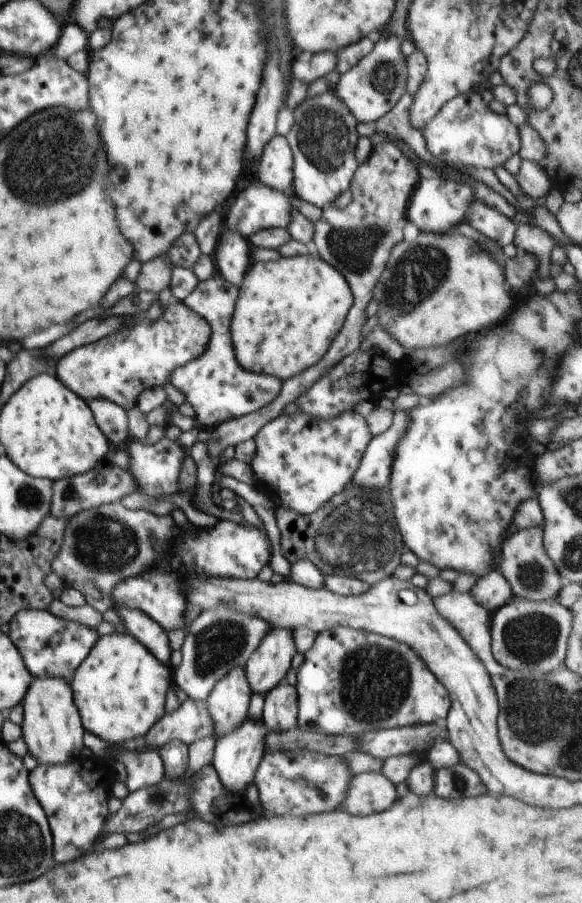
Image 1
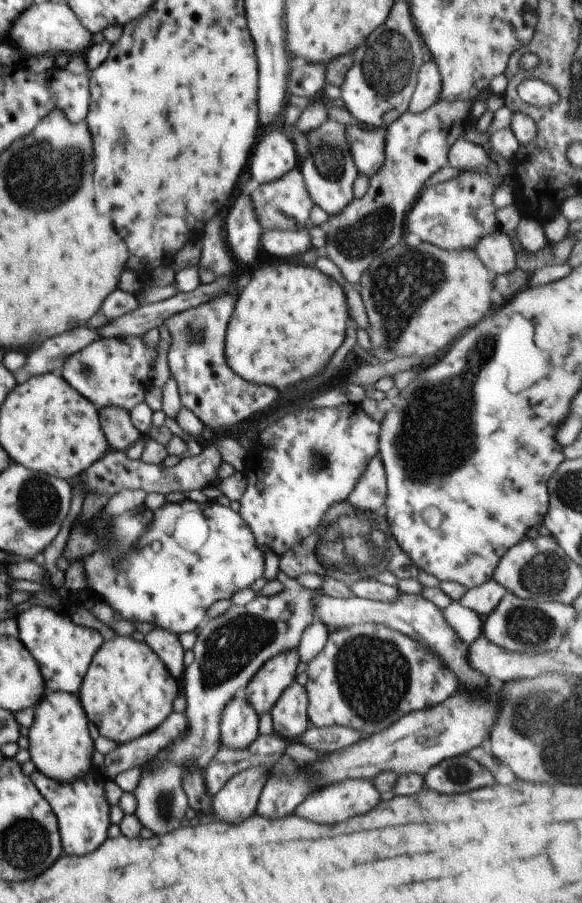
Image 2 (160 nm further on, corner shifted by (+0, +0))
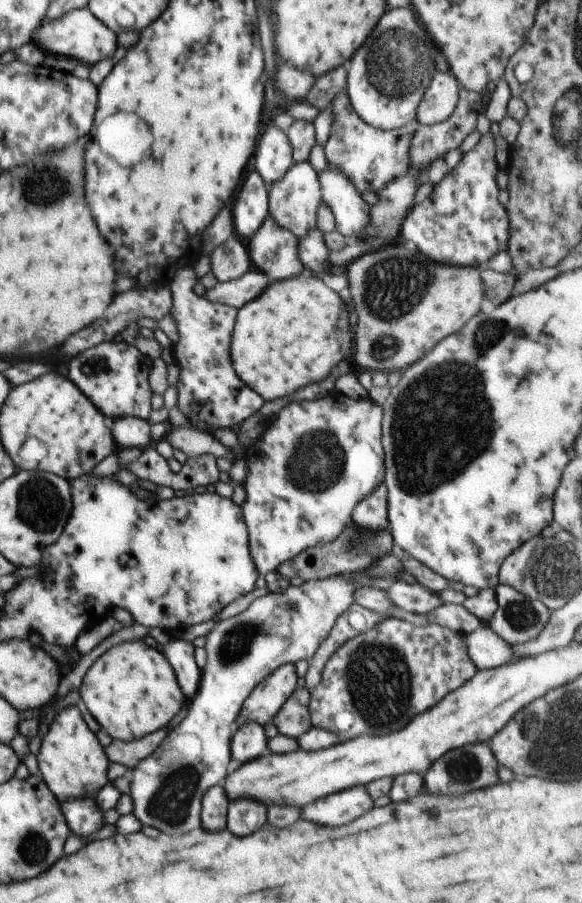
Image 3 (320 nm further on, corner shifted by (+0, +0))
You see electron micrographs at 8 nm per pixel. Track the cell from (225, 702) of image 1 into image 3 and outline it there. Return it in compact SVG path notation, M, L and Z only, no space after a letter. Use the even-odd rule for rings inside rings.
M248 723L237 729L231 740L231 759L238 764L250 763L268 752L268 741L264 727Z

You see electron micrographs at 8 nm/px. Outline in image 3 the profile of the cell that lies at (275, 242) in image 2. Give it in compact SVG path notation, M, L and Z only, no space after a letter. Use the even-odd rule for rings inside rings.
M317 228L311 230L305 237L299 238L299 255L306 271L314 276L324 274L328 267L333 267L328 261L330 249L325 243L325 236Z

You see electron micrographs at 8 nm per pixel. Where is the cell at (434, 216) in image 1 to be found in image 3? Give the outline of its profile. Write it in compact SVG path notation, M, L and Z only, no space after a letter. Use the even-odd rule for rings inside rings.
M491 132L487 135L482 135L480 142L474 146L470 151L463 154L463 157L460 159L460 162L446 175L444 178L438 182L438 184L434 185L433 191L422 203L416 204L416 206L412 206L409 210L408 214L405 216L403 223L401 224L400 229L400 240L412 240L412 242L416 242L418 244L418 250L422 252L422 254L426 254L430 260L434 260L434 262L438 262L438 264L452 264L452 266L456 267L476 267L478 270L484 270L487 262L496 254L502 251L507 250L507 246L509 245L509 229L511 228L511 224L509 223L509 212L507 208L502 205L498 201L498 193L500 192L500 186L498 186L497 176L498 170L500 168L497 165L495 155L495 145L494 145L494 137Z

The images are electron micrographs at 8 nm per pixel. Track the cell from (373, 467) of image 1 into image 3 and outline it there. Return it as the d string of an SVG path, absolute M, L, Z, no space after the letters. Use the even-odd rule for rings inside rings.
M384 483L354 507L350 522L356 529L370 533L388 531L387 488Z

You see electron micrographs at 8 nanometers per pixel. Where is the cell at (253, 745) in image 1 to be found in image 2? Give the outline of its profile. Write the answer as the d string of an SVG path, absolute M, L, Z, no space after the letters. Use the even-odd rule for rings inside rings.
M254 766L232 776L228 784L213 797L216 818L228 824L240 824L250 818L258 805L267 772L264 766Z

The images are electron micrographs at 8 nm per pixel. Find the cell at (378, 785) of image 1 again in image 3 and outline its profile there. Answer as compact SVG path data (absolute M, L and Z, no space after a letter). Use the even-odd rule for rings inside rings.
M358 785L350 790L320 798L302 808L302 818L316 824L324 824L324 826L348 824L360 818L364 812L368 812L374 806L366 790L364 785Z

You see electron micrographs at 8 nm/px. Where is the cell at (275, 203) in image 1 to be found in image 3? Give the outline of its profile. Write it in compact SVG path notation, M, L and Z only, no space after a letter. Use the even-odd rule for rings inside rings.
M309 161L293 163L281 179L268 188L269 214L281 227L293 232L300 239L317 228L317 210L323 200L319 176Z

